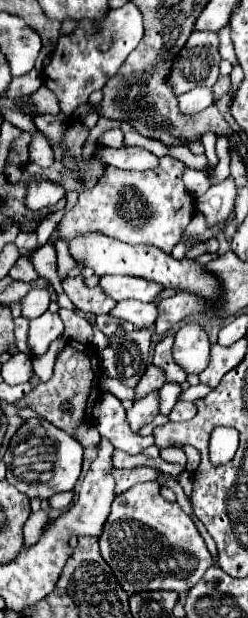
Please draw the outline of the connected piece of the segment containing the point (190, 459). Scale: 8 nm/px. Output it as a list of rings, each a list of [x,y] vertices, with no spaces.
[[[183,445],[183,451],[187,455],[187,467],[185,469],[189,473],[193,473],[199,467],[199,451],[195,447],[191,447],[191,445]]]

